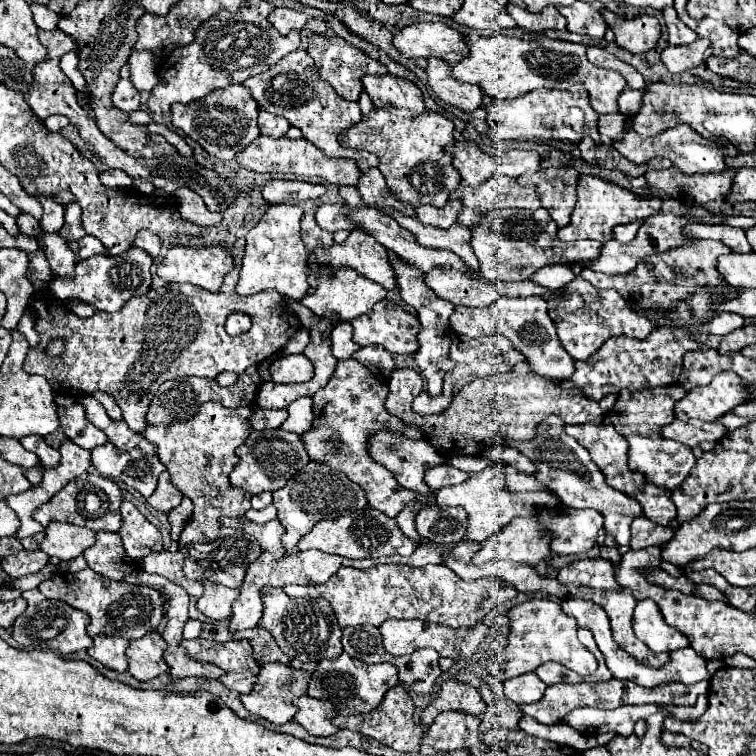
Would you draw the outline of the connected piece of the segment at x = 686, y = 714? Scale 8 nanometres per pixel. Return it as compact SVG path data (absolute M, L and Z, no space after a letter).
M700 695L694 707L664 707L664 709L680 721L690 721L690 719L698 719L706 711L706 707L708 707L708 697Z

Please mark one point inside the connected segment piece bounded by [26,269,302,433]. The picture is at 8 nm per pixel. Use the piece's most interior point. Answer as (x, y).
(178, 330)

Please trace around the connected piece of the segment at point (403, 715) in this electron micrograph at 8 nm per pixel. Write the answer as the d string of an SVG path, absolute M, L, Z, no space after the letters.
M396 685L394 689L390 689L384 697L384 701L370 713L364 713L364 715L354 715L354 717L344 717L344 715L338 715L334 719L334 725L340 727L340 729L350 729L350 731L356 731L356 733L362 733L366 737L372 737L384 745L390 745L392 749L396 751L402 751L402 753L416 753L420 749L420 743L422 743L422 735L424 735L424 729L422 725L416 725L414 719L414 703L412 703L412 697L408 695L408 691L402 687L402 685Z

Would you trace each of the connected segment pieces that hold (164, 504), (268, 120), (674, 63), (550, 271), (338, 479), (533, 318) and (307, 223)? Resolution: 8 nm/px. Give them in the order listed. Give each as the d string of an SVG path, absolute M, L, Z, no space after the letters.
M162 473L154 495L148 497L148 503L150 503L156 511L160 511L160 513L168 513L168 511L172 511L174 507L180 505L182 497L184 497L184 495L172 485L170 477L168 477L166 473Z
M260 111L260 131L262 135L270 135L270 137L284 137L286 131L290 129L290 123L286 123L286 119L272 115L268 111Z
M696 39L692 45L666 47L662 51L662 63L670 73L684 73L706 61L706 51L710 49L710 39Z
M546 265L534 273L534 283L542 285L550 293L562 289L566 283L570 283L576 275L568 265Z
M310 461L306 467L302 467L300 473L296 473L294 479L290 479L290 483L286 483L286 487L274 491L274 505L278 509L278 519L286 529L286 535L282 537L286 555L292 555L292 553L298 553L296 543L300 541L300 537L306 535L318 521L350 515L358 509L364 509L368 501L362 487L350 481L342 471L334 471L324 463Z
M498 297L492 305L488 305L484 309L456 307L454 315L450 317L450 323L456 333L468 335L472 339L476 339L480 335L504 335L506 339L510 339L510 343L516 351L526 355L526 359L536 375L544 375L544 377L562 381L562 379L570 379L574 373L574 359L562 347L562 343L556 335L554 321L548 315L548 303L542 297L526 297L526 299L524 297L518 297L518 299Z
M308 209L308 211L304 211L304 217L302 217L302 241L308 251L314 251L316 247L330 247L334 243L332 233L322 231L318 227L318 223L314 219L314 211L316 209Z

